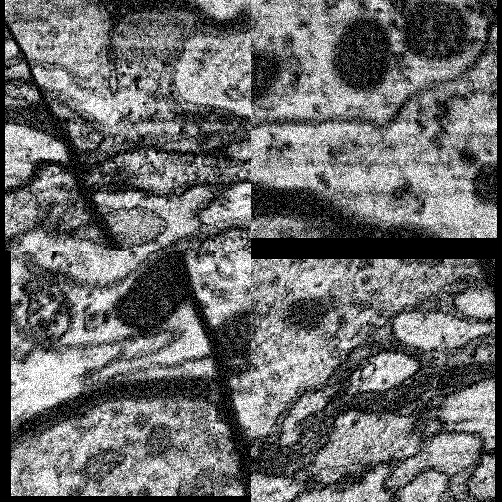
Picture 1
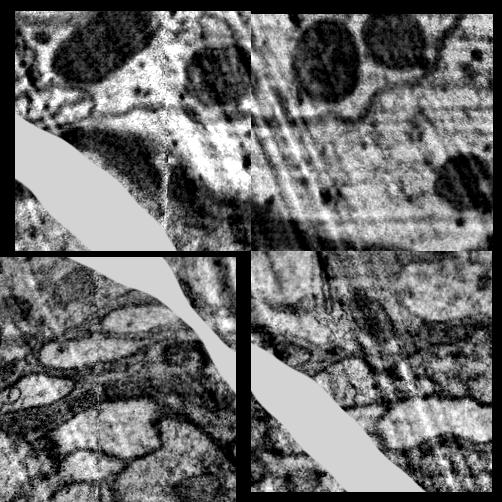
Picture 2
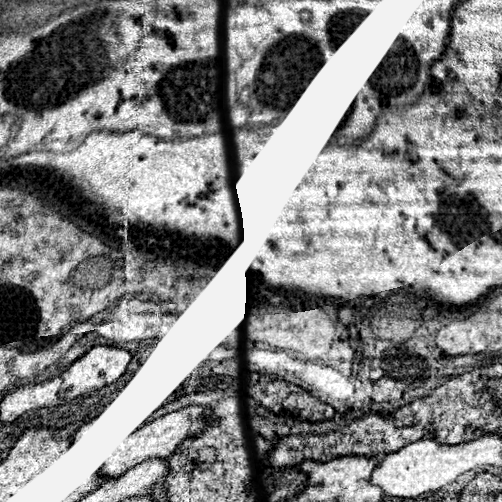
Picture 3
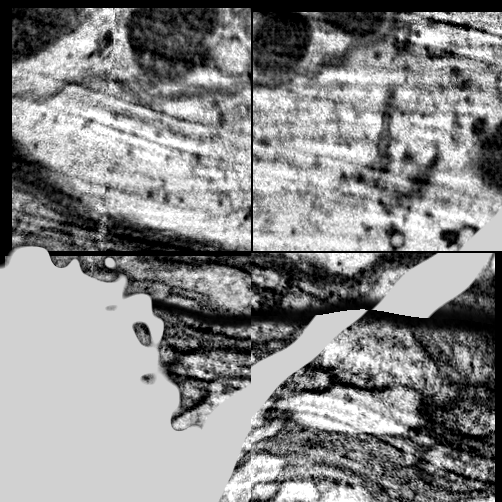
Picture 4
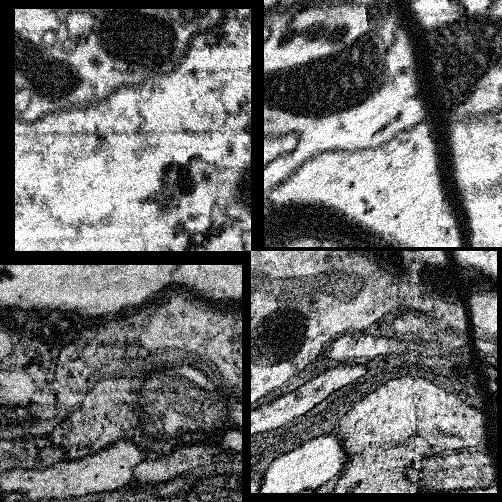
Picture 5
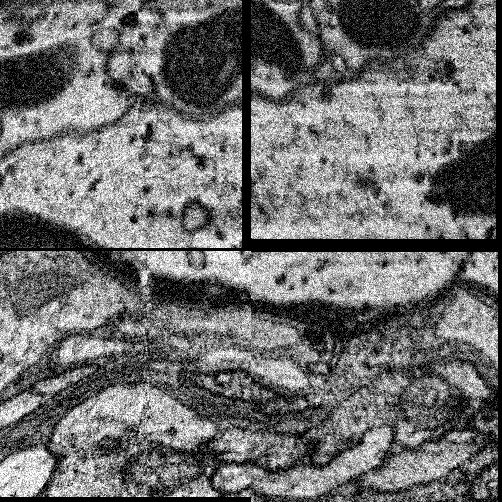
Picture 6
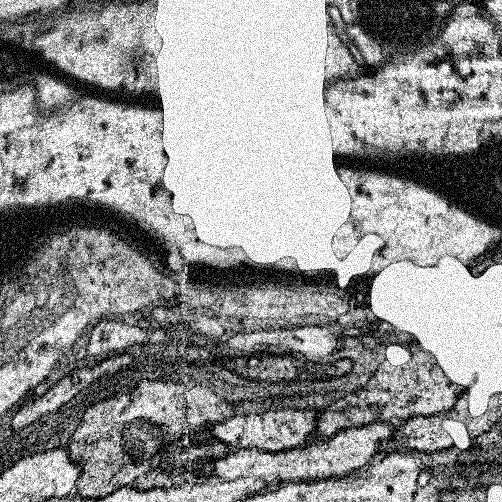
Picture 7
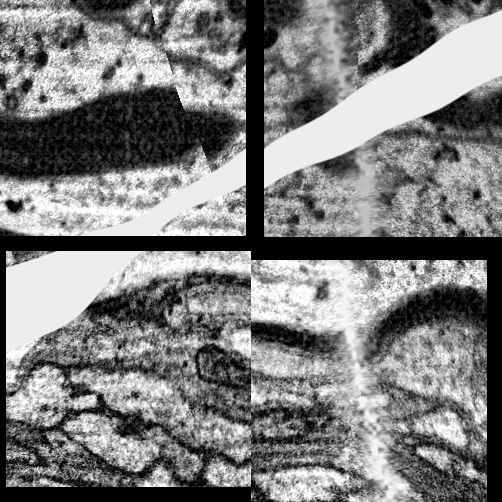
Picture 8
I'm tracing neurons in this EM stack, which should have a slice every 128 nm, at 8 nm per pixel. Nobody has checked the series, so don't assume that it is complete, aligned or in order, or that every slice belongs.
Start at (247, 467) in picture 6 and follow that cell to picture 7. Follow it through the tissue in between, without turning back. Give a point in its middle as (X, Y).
(351, 449)

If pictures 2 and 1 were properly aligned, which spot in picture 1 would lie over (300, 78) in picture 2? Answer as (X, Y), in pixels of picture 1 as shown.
(331, 74)

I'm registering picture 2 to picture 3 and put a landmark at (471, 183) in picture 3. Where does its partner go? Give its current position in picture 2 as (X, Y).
(474, 145)

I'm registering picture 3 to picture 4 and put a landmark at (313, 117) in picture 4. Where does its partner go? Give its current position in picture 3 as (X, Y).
(350, 172)

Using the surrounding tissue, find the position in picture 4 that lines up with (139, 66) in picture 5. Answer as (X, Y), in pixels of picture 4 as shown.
(347, 27)

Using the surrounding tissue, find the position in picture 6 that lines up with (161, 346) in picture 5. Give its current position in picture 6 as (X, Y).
(443, 337)

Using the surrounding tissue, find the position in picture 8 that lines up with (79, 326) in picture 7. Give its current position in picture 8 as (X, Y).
(465, 408)

